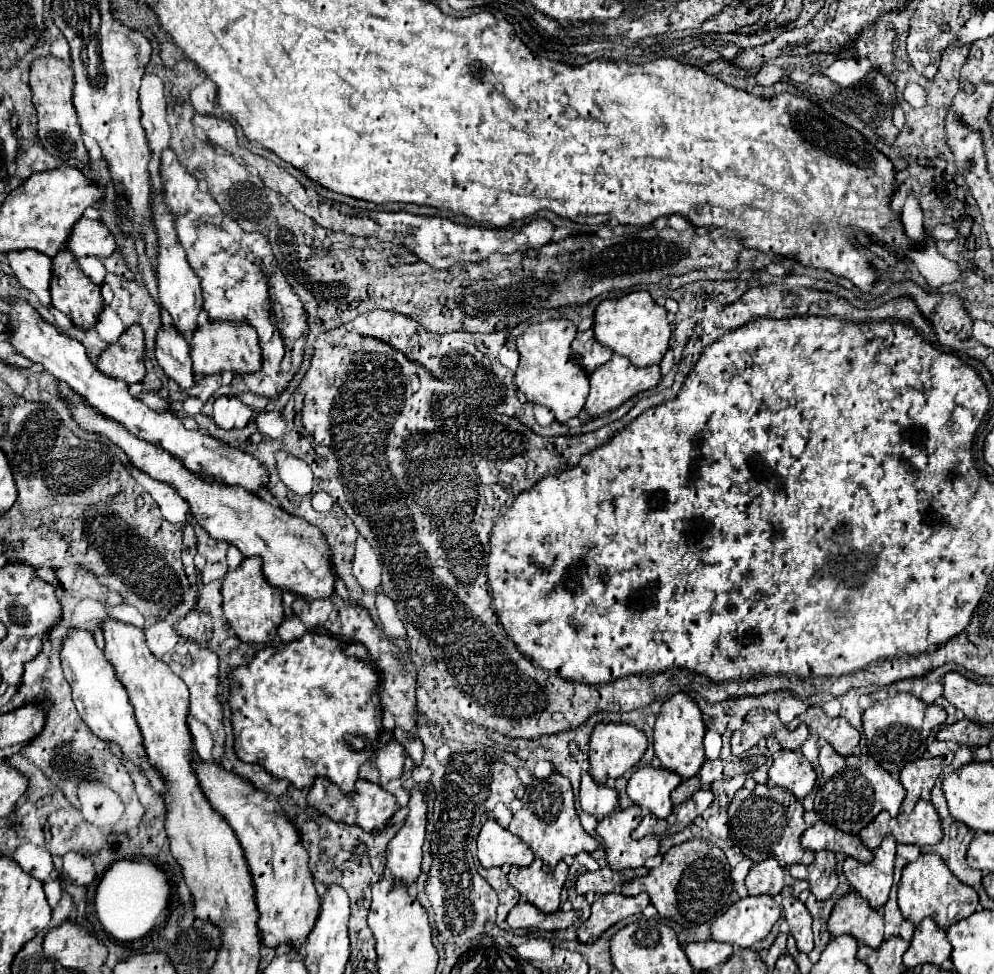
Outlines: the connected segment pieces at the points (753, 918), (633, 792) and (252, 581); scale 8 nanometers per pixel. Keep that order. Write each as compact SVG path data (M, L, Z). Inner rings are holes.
M750 895L730 905L728 911L712 923L712 939L740 947L752 947L756 941L762 941L770 933L770 929L778 919L780 919L780 905L776 905L770 895L758 895L758 897Z
M652 765L638 767L628 781L628 795L638 807L646 807L658 819L666 819L672 813L670 793L682 783L682 777L668 769L656 769Z
M248 557L240 563L238 569L228 571L222 585L222 609L228 619L228 625L234 627L236 635L248 643L268 643L276 637L280 623L284 621L284 607L282 607L282 591L270 587L270 583L262 575L262 561L260 557Z

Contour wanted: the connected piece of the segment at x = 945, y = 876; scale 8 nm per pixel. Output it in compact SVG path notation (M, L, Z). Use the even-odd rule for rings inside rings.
M922 853L902 871L902 879L898 885L898 905L904 919L912 921L914 925L918 925L924 917L932 917L942 929L948 929L950 925L966 919L976 911L978 893L966 883L958 881L938 855Z

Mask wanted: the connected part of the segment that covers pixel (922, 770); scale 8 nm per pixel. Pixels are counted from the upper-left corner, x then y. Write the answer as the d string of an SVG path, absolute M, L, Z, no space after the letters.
M928 757L928 759L916 759L914 763L908 763L900 771L900 783L906 789L906 799L902 803L902 811L908 813L914 809L914 805L920 799L920 793L924 789L932 789L942 769L940 757Z

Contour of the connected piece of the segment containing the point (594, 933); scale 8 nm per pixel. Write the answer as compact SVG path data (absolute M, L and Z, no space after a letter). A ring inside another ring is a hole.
M620 893L596 895L592 903L592 915L588 917L586 923L578 927L580 943L590 943L592 939L598 939L608 927L612 927L614 923L628 915L640 913L648 903L650 897L646 893L640 893L636 897L626 897Z

